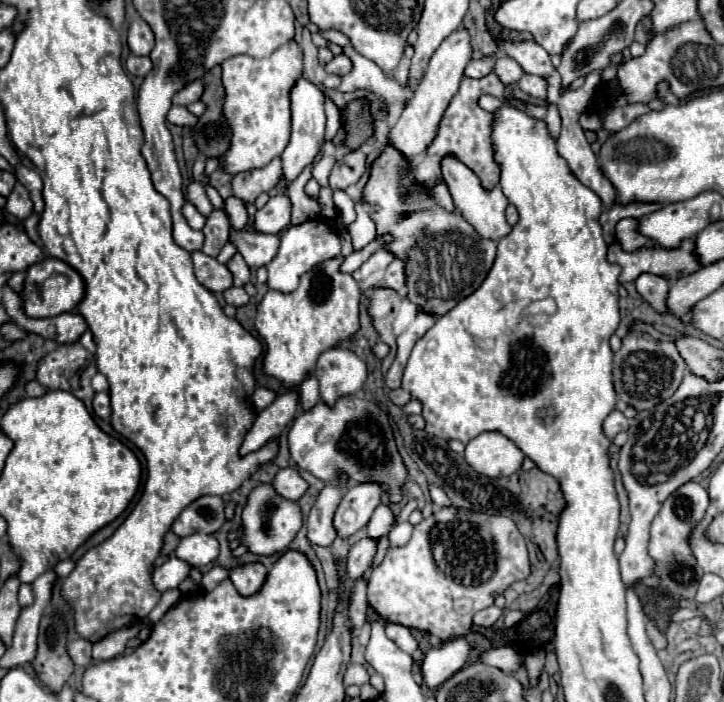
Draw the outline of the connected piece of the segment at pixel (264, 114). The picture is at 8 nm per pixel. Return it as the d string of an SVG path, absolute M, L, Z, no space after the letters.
M291 40L277 48L267 58L253 56L233 56L223 64L223 86L225 86L225 106L223 112L233 130L231 148L225 152L225 168L231 174L261 168L273 158L281 156L285 144L289 144L291 132L291 110L289 110L289 90L293 82L303 72L303 60L297 44Z

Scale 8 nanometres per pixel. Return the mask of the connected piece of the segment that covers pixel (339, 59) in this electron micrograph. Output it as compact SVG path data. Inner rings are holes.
M345 54L335 56L329 64L325 64L325 70L327 70L327 72L333 72L333 74L337 74L337 76L345 76L345 74L349 74L351 68L353 68L353 62L351 62Z

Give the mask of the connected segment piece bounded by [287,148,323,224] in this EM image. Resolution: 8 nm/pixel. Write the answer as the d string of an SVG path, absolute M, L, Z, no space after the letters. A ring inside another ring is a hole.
M323 148L321 152L315 156L313 164L309 164L309 168L305 168L305 172L301 172L301 176L297 176L297 180L293 180L293 184L289 184L287 188L287 194L291 198L291 204L293 204L293 214L291 214L291 222L293 224L301 224L305 220L315 220L319 216L319 206L313 198L309 198L305 194L305 184L307 180L311 178L311 170L313 166L323 158Z

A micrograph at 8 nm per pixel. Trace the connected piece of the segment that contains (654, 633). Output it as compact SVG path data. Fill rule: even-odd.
M651 619L648 620L646 631L649 638L651 638L651 642L653 642L653 646L655 646L657 650L665 650L667 646L666 637L655 628L655 623Z

